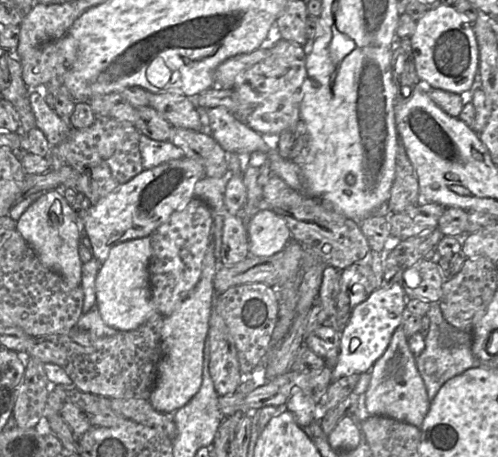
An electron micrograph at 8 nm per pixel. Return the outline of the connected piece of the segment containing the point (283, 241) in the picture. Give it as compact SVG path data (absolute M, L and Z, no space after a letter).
M272 210L257 211L247 221L246 230L250 256L272 256L292 239L285 220Z

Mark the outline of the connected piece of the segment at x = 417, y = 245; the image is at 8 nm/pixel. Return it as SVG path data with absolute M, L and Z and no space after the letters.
M437 229L401 241L385 257L383 262L383 284L399 282L404 271L422 259L426 253L434 252L443 237Z

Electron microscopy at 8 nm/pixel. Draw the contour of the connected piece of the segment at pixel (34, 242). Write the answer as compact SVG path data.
M60 188L41 193L21 215L16 230L34 250L46 268L58 272L70 286L81 285L82 262L78 255L79 231L71 206L62 196Z

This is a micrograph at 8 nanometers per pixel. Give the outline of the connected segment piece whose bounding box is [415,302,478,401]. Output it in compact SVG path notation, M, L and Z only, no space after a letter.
M438 302L431 304L426 316L430 323L424 340L425 348L415 356L415 363L425 383L428 398L432 401L446 381L476 366L478 361L471 350L471 339L450 348L441 344L445 319Z

